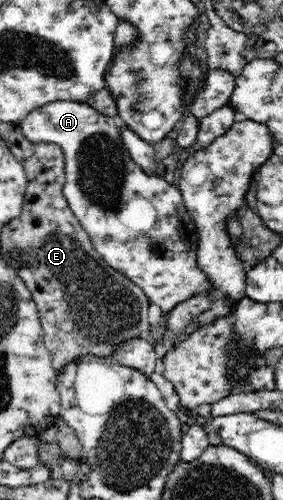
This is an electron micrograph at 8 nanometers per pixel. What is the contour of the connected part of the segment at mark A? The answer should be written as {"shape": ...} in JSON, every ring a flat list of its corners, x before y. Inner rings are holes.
{"shape":[[53,101,34,109,19,124,29,141,51,142,61,147,66,161,63,197,88,233,97,253,113,269,138,285,150,303,155,303,167,313,185,300,195,295,206,295,212,290,213,283,199,269,196,260,198,233,191,214,183,205,182,193,177,186,159,175,147,173,133,161,121,139,118,118,99,113,86,102]]}

